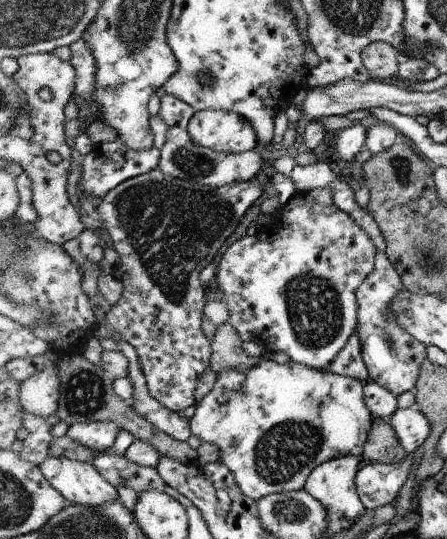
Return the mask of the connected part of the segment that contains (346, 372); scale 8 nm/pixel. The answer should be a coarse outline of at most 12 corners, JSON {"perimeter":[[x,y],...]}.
{"perimeter":[[354,331],[324,372],[369,381],[369,368]]}

